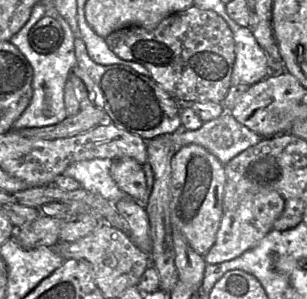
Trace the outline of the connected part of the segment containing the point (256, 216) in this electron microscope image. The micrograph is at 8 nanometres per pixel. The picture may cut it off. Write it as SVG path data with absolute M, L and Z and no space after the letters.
M259 190L256 193L249 193L237 209L224 213L214 245L204 255L205 263L213 265L231 261L255 247L273 230L273 225L281 216L284 207L283 197L274 190Z

